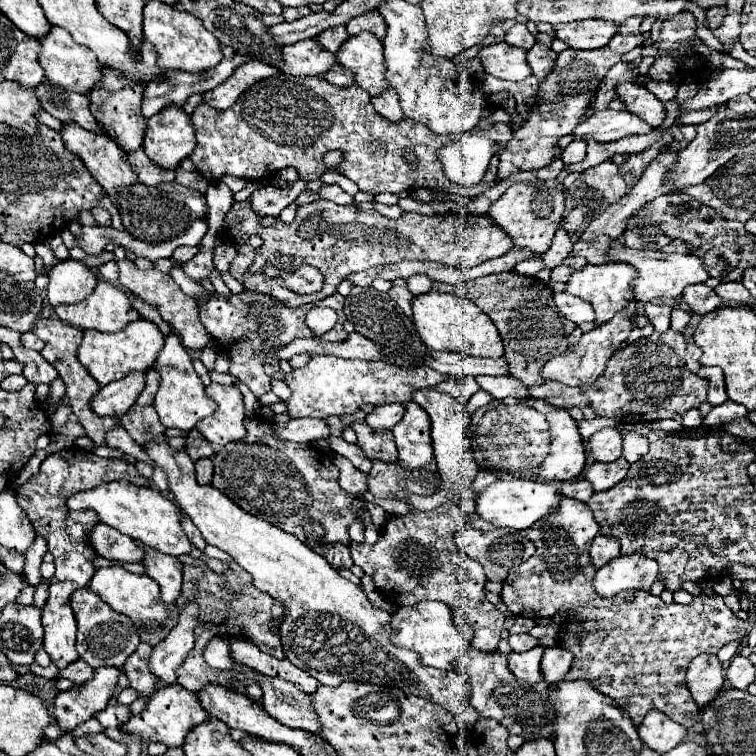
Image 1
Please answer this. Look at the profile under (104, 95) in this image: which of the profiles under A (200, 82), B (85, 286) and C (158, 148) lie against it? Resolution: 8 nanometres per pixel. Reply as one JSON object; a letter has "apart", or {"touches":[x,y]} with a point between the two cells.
{"A":{"touches":[140,105]},"B":"apart","C":{"touches":[144,133]}}

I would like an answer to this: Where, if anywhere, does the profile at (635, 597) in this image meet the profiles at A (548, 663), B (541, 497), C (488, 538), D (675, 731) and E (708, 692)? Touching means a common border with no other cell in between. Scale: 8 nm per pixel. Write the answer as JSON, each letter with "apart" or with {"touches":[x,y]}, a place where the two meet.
{"A":{"touches":[573,660]},"B":{"touches":[545,514]},"C":{"touches":[526,559]},"D":{"touches":[667,715]},"E":{"touches":[686,679]}}

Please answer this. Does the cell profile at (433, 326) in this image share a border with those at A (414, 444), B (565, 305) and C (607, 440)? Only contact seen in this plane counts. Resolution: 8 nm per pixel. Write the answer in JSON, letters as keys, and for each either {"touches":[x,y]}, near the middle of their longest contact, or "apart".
{"A":"apart","B":"apart","C":"apart"}

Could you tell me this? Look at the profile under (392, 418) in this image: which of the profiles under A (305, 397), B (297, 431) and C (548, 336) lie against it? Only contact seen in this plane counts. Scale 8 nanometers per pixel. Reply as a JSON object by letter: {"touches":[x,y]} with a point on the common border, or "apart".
{"A":{"touches":[388,403]},"B":"apart","C":"apart"}

